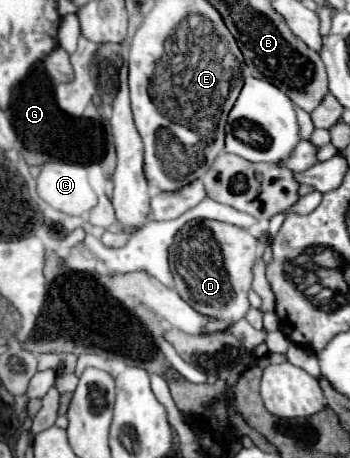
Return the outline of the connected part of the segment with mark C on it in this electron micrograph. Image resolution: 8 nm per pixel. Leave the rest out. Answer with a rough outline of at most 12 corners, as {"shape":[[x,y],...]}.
{"shape":[[50,160],[38,196],[66,214],[96,206],[82,164]]}

